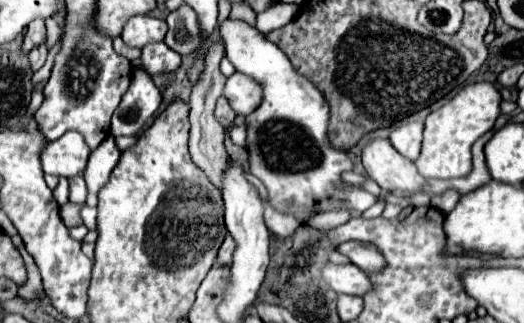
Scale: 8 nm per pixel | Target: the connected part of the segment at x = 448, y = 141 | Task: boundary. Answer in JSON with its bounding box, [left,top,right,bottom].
[415,82,501,178]

